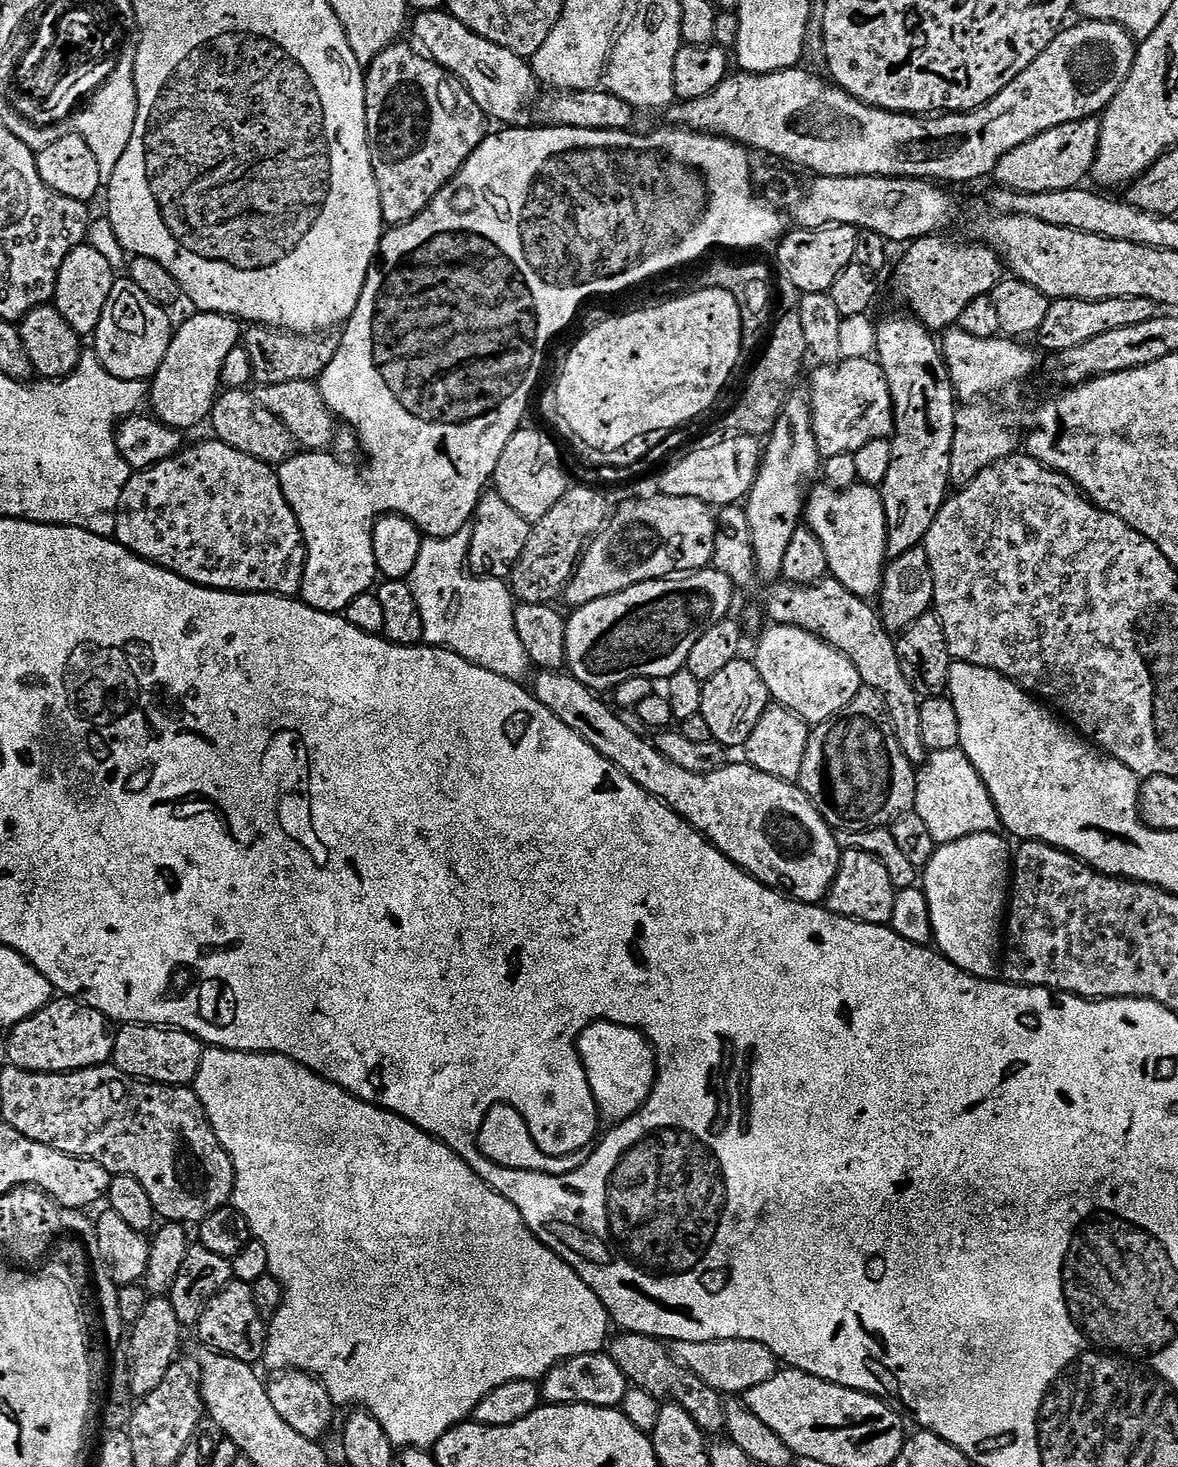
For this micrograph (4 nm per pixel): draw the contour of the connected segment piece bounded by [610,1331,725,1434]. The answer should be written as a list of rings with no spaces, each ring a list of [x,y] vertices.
[[[621,1331],[619,1335],[617,1340],[615,1337],[611,1341],[610,1355],[614,1362],[618,1362],[618,1370],[622,1370],[631,1387],[641,1388],[655,1396],[667,1398],[671,1403],[680,1404],[682,1410],[686,1410],[686,1414],[690,1414],[690,1418],[694,1418],[694,1422],[698,1422],[698,1426],[706,1434],[724,1432],[725,1401],[720,1391],[702,1382],[698,1374],[686,1370],[686,1366],[678,1363],[672,1357],[669,1345],[665,1341],[637,1332]]]

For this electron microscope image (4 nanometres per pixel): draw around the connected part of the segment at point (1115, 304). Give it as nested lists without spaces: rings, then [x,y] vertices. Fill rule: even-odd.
[[[1106,298],[1105,300],[1065,300],[1051,301],[1046,310],[1046,319],[1040,329],[1034,333],[1037,340],[1048,354],[1074,350],[1074,346],[1082,346],[1082,342],[1090,342],[1090,338],[1098,338],[1098,334],[1110,334],[1110,330],[1122,330],[1122,326],[1138,326],[1138,322],[1150,322],[1150,318],[1158,315],[1158,305],[1150,298]]]

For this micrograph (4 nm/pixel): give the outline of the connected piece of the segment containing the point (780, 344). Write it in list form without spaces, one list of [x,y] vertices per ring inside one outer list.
[[[799,311],[788,312],[780,321],[773,323],[770,328],[772,337],[768,340],[768,349],[759,353],[760,361],[756,369],[748,376],[748,385],[744,393],[739,393],[736,407],[727,413],[726,420],[733,433],[742,436],[767,437],[778,422],[785,402],[797,387],[796,379],[804,368],[804,360],[809,359],[806,346],[806,334],[802,331],[802,318]]]

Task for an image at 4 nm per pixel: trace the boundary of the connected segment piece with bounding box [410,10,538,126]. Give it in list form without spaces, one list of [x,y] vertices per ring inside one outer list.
[[[447,10],[416,12],[414,18],[416,21],[413,24],[411,21],[410,32],[412,28],[413,34],[416,35],[415,43],[427,53],[432,61],[442,65],[449,74],[464,85],[470,98],[474,98],[474,102],[478,102],[485,117],[492,119],[493,116],[494,119],[501,120],[501,125],[504,126],[524,126],[529,123],[528,111],[531,108],[533,111],[538,100],[538,95],[536,96],[538,81],[535,74],[532,73],[531,67],[526,63],[525,57],[514,54],[478,34],[474,34],[469,28],[462,26],[462,22],[458,22],[458,18],[454,18]]]

